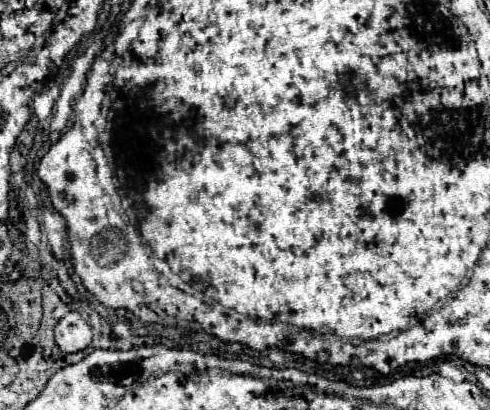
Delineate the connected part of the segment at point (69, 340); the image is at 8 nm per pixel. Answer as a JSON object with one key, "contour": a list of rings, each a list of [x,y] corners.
{"contour":[[[70,311],[54,327],[54,337],[56,337],[56,345],[64,353],[76,353],[76,351],[82,351],[82,349],[86,349],[90,345],[92,329],[80,317],[80,313]]]}

